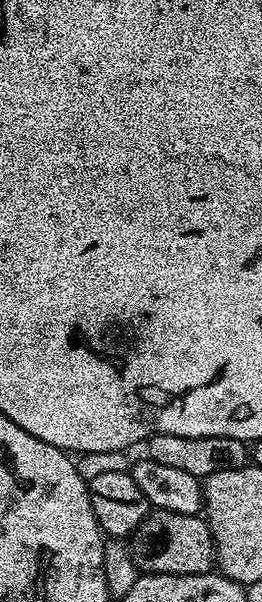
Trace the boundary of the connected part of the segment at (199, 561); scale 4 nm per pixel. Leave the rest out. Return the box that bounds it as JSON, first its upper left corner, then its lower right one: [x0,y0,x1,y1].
[138,510,216,575]

